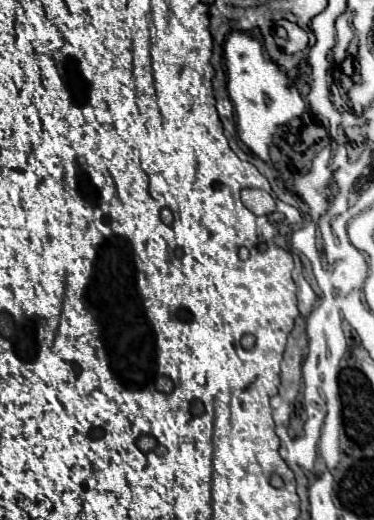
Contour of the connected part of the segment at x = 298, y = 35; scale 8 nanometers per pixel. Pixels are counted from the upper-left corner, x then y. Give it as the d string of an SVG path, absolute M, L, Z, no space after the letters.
M280 21L280 25L286 29L286 33L288 33L288 39L286 39L286 43L282 43L280 47L282 47L282 51L286 51L286 53L296 53L296 51L302 51L302 49L306 49L306 45L308 45L308 35L306 35L306 31L304 29L300 29L296 23L288 23L288 21Z

